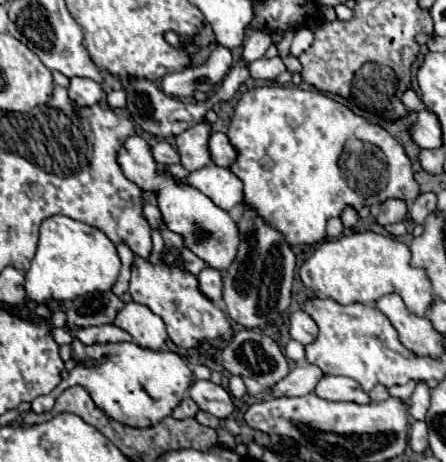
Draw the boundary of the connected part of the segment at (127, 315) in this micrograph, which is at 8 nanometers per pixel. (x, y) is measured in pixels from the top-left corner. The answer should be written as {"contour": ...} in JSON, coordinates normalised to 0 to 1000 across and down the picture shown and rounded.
{"contour":[[[305,654],[278,658],[278,671],[269,671],[260,684],[256,706],[283,714],[309,749],[323,749],[332,758],[359,758],[377,736],[368,693]]]}

